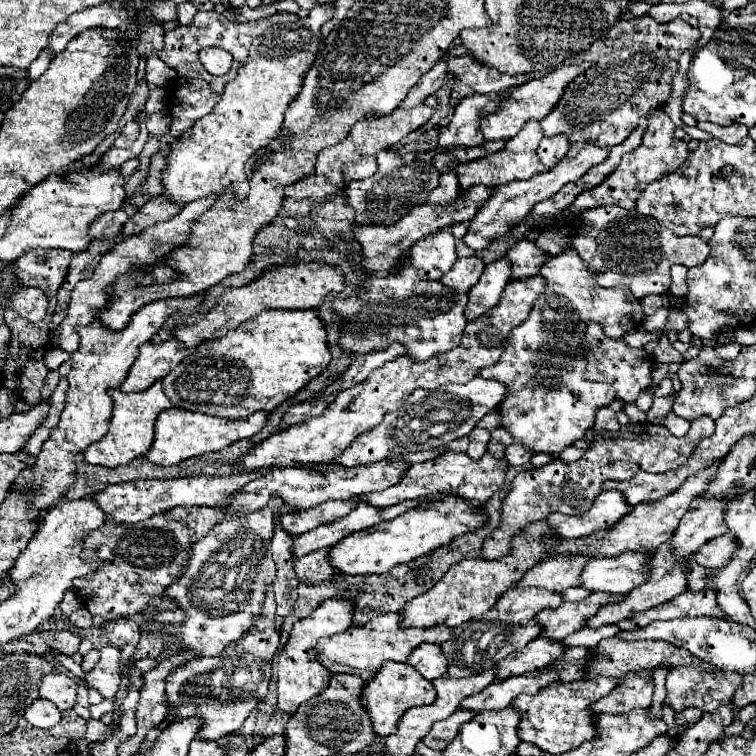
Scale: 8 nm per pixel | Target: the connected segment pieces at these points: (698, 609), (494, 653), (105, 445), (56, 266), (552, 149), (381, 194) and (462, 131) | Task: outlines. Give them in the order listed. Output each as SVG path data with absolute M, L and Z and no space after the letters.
M701 590L701 592L683 592L675 600L669 600L667 604L649 608L647 612L635 612L631 620L643 628L655 620L675 620L675 618L693 618L693 616L715 616L715 618L727 618L725 612L715 602L713 590Z
M511 588L507 590L495 606L481 618L469 620L457 628L447 642L441 644L443 654L449 660L447 676L451 678L467 678L477 676L479 672L493 668L499 660L507 658L511 652L525 648L535 636L539 636L539 626L535 624L535 614L543 608L559 608L561 594L543 590L543 588Z
M155 382L143 392L121 392L119 388L109 388L109 396L113 396L113 420L109 424L109 432L95 444L83 450L85 462L99 464L107 468L117 468L121 464L129 464L137 456L145 456L153 444L153 424L159 412L169 408L169 398L163 394L161 382Z
M35 250L25 252L19 260L13 262L13 274L19 286L33 286L45 292L51 308L59 286L65 280L69 268L67 250Z
M565 136L543 138L541 144L539 144L539 148L537 148L537 154L539 154L539 160L547 168L553 168L563 156L567 156L567 150L569 150L569 144L567 144Z
M383 150L383 152L377 154L377 164L379 164L379 170L377 170L375 176L367 178L367 180L351 182L351 184L347 184L347 188L343 188L345 202L353 208L355 224L359 224L359 226L365 226L365 224L395 224L411 208L425 204L429 192L439 182L439 172L433 166L431 152L401 156L401 154Z
M471 94L463 98L457 104L451 122L439 134L439 148L451 150L481 146L483 134L479 128L479 120L485 112L497 110L499 98L499 94Z

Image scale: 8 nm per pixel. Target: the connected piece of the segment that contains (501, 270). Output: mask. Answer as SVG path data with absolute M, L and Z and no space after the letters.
M499 258L497 262L485 266L481 280L469 292L469 302L465 306L467 322L479 318L483 312L491 310L499 302L509 276L509 260L505 258Z

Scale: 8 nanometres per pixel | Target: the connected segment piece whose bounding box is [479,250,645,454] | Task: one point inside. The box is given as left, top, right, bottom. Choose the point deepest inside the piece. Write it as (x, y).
(549, 404)

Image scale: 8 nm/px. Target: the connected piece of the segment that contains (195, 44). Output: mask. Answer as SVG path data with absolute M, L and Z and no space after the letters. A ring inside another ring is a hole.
M197 12L191 24L187 24L187 26L177 24L173 30L167 30L167 34L165 34L165 46L159 52L159 58L167 66L171 66L171 68L177 70L177 82L175 82L173 94L167 100L167 108L171 110L173 124L171 124L171 132L161 138L161 150L159 150L159 154L155 154L151 158L151 168L149 168L149 174L147 174L147 182L143 186L139 186L137 192L131 198L133 206L143 206L145 202L149 202L155 196L159 196L159 192L161 192L161 170L163 170L163 164L165 164L165 148L167 148L167 144L175 136L181 136L189 126L193 126L193 122L197 118L207 116L213 110L213 104L219 102L219 98L221 98L221 94L225 90L225 84L235 78L239 66L243 66L245 60L249 58L251 40L255 36L261 36L269 26L273 26L277 22L283 22L285 18L287 18L287 14L283 12L283 14L275 14L275 16L267 18L267 20L255 20L255 22L235 24L235 22L229 22L223 14L217 14L217 12ZM207 46L217 46L217 48L223 48L223 50L227 50L227 52L233 54L233 66L231 66L231 70L227 74L223 74L223 76L211 76L205 70L205 66L199 60L199 50L203 50Z

